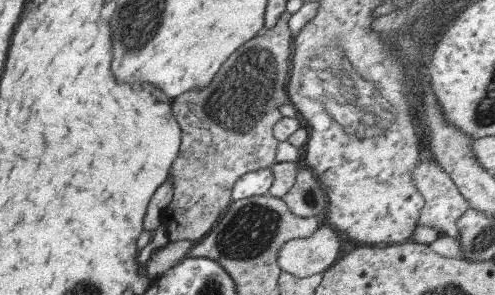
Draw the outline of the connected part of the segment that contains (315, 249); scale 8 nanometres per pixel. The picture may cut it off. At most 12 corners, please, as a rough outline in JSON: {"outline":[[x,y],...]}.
{"outline":[[326,223],[309,238],[288,240],[278,252],[282,272],[323,274],[343,252]]}

